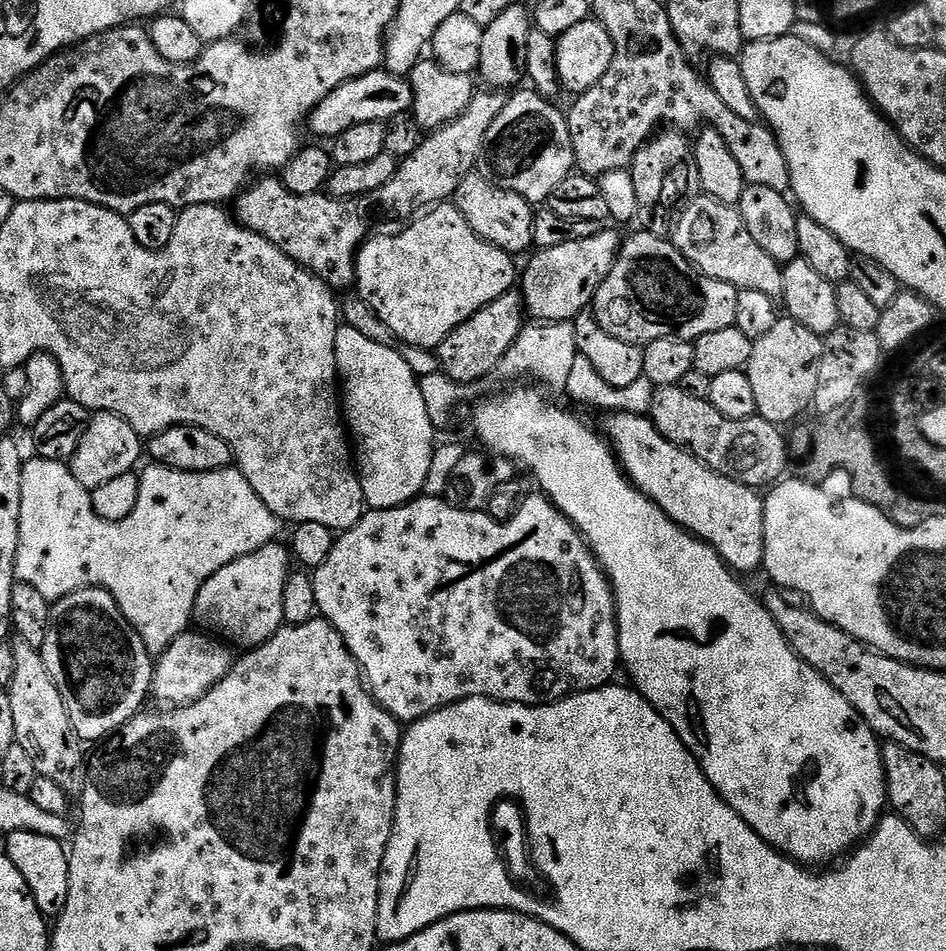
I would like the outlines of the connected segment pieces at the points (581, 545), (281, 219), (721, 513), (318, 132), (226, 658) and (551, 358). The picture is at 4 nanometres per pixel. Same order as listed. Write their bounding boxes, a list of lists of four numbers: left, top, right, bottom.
[[311,494,621,726],[234,91,506,290],[602,411,764,574],[307,70,412,138],[151,630,234,706],[495,321,579,392]]

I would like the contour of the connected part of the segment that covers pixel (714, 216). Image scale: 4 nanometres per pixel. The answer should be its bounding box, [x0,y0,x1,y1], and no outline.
[670,194,783,301]

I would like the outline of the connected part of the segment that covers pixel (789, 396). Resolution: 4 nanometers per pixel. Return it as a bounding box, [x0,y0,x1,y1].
[746,318,823,426]

